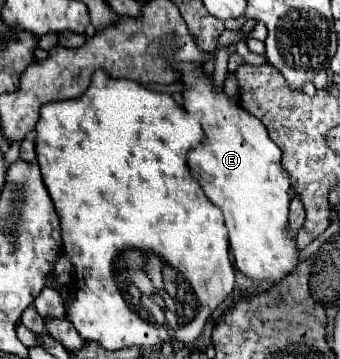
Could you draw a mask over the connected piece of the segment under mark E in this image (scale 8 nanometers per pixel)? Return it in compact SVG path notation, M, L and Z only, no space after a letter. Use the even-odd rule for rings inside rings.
M173 63L183 82L183 106L197 114L203 128L203 144L189 150L187 166L207 198L221 208L229 230L229 244L235 266L253 282L275 280L297 270L299 248L287 232L289 176L281 166L281 150L269 138L259 118L239 106L223 90L217 90L213 76L203 72L203 64Z

